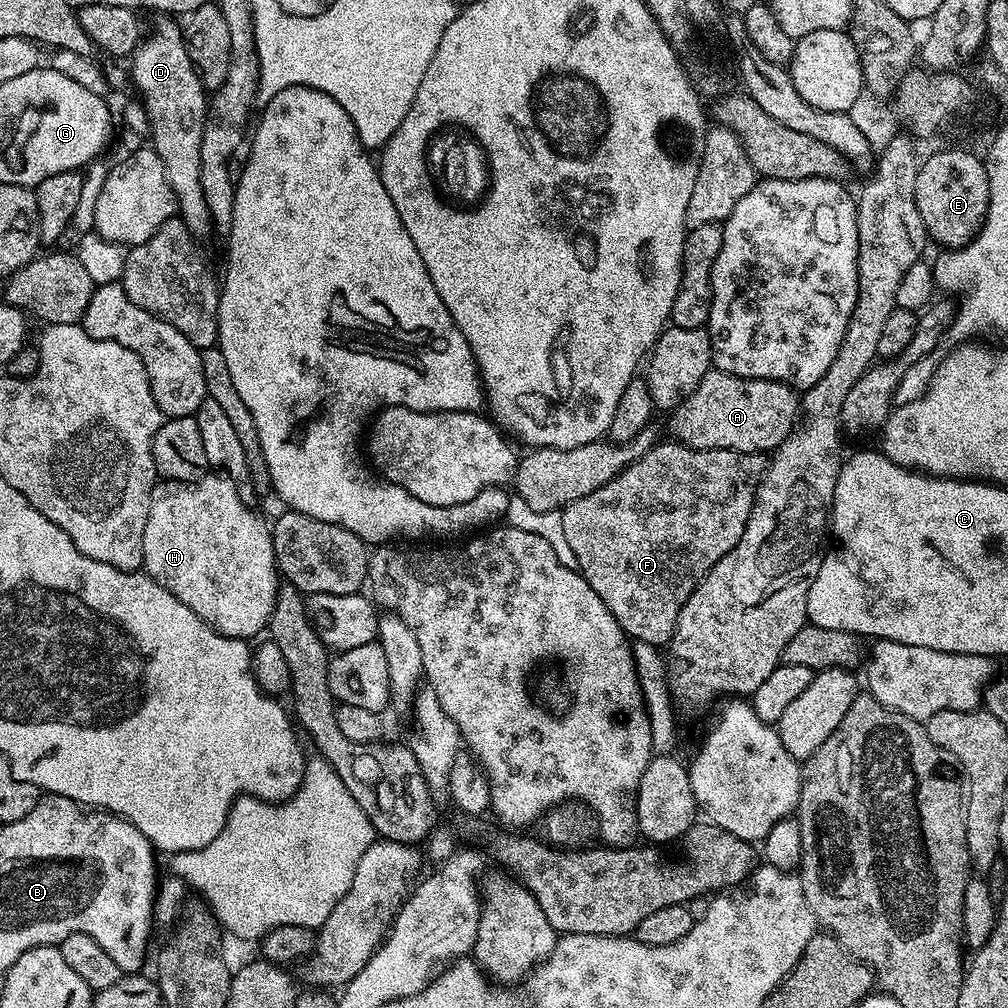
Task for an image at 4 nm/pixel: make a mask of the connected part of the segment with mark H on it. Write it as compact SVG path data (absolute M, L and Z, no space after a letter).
M209 474L190 482L161 479L152 488L146 534L142 534L142 568L150 579L170 590L182 606L194 610L194 614L214 631L222 636L251 641L252 636L267 629L282 580L276 566L269 521L247 508L240 496L243 496L241 489L223 474Z

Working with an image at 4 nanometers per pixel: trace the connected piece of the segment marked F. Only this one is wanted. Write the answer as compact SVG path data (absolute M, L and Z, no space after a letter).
M657 442L653 448L642 458L638 458L626 470L622 470L613 480L606 482L606 486L598 486L594 494L586 494L586 498L578 498L578 502L570 502L562 510L562 534L566 534L566 542L570 550L574 550L576 559L576 568L581 576L590 582L594 594L606 602L610 614L622 626L624 635L640 644L655 644L657 646L666 646L674 634L674 626L678 622L678 614L690 598L690 594L706 578L706 574L722 559L734 546L738 546L738 538L746 530L746 522L750 518L750 510L756 502L756 487L760 484L760 477L764 475L766 460L758 452L735 452L725 448L715 448L714 450L698 450L697 448L688 448L685 444L671 442L664 444Z

